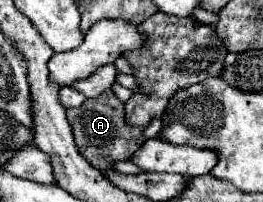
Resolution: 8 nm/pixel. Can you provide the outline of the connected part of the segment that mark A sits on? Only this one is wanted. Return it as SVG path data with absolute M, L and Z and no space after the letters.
M104 92L100 98L86 100L80 108L68 108L66 114L80 154L98 170L110 170L116 160L130 160L130 156L144 142L142 128L126 126L124 104L112 92Z

